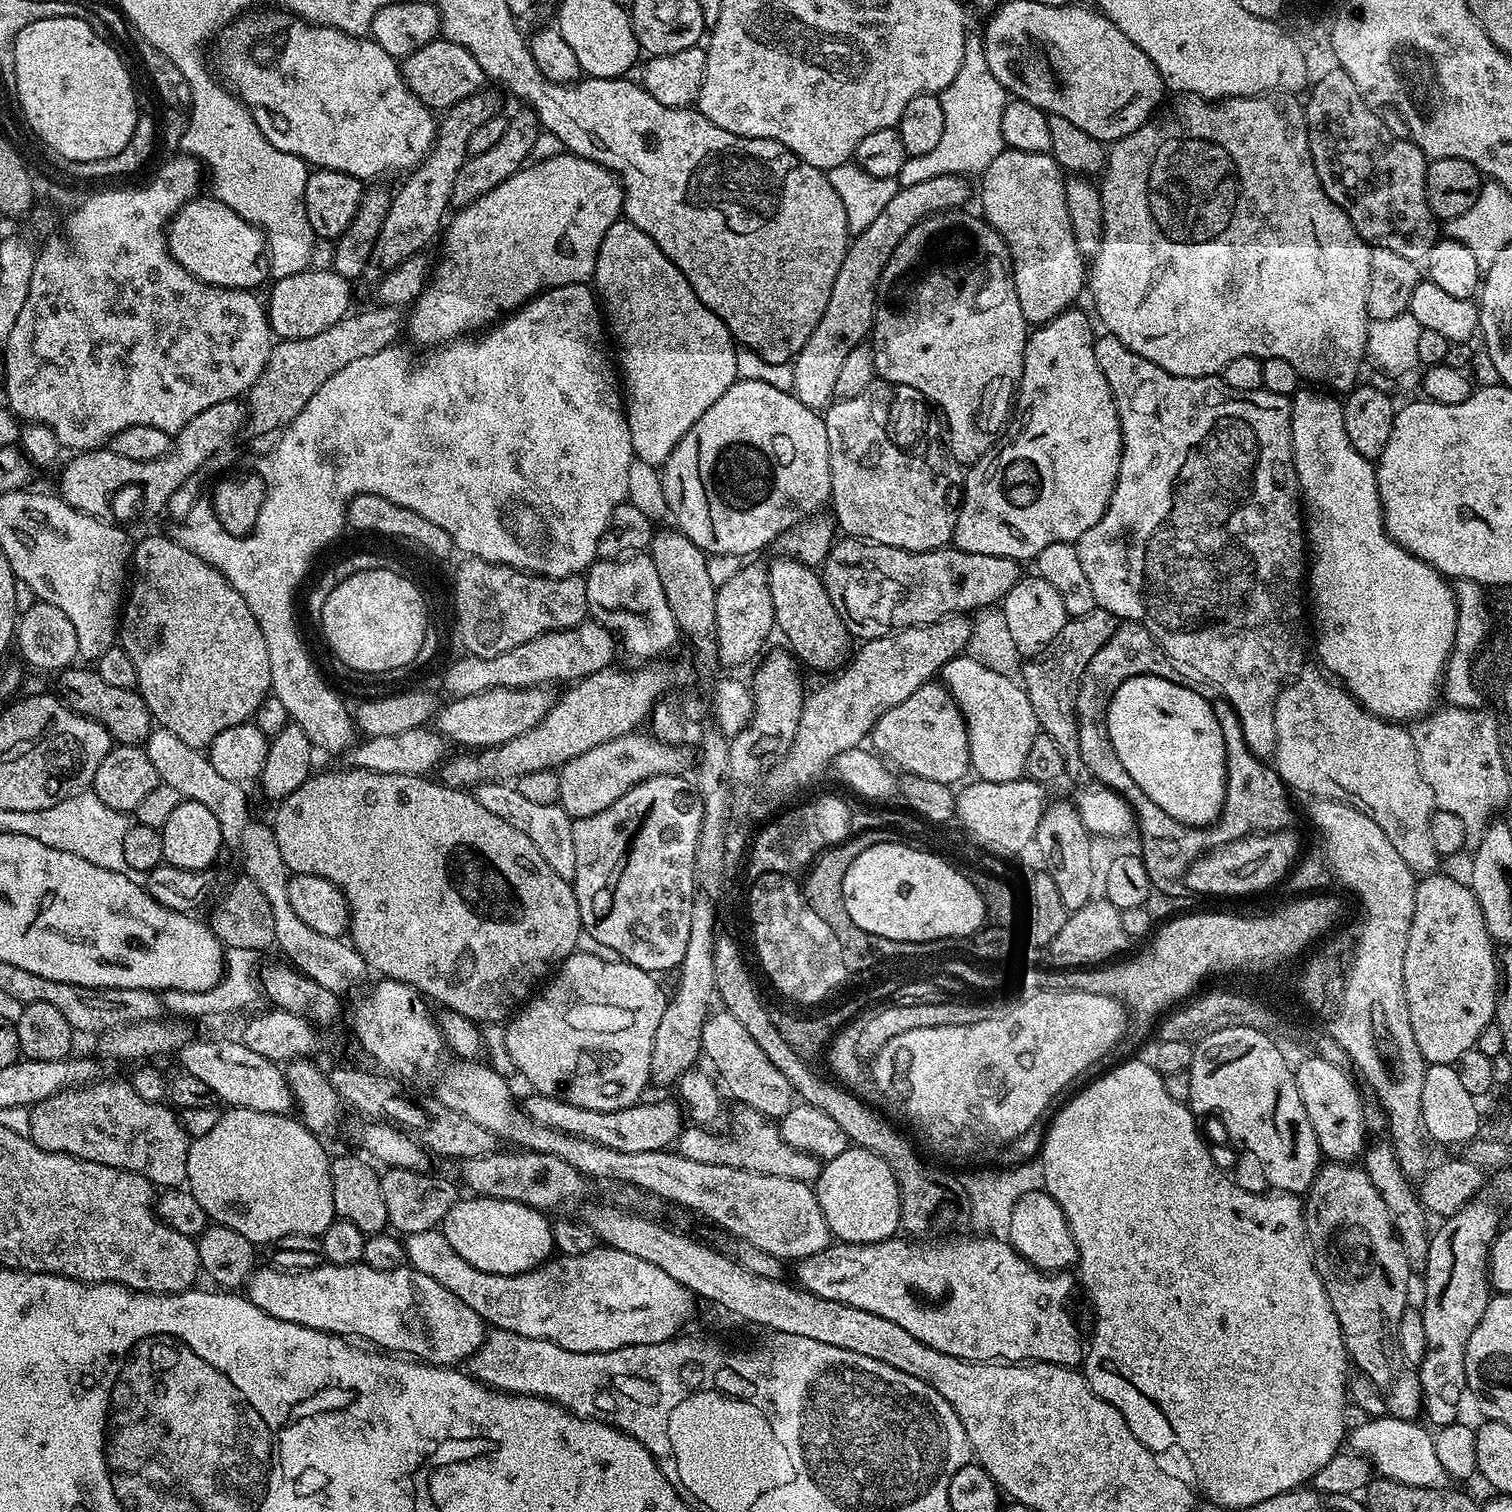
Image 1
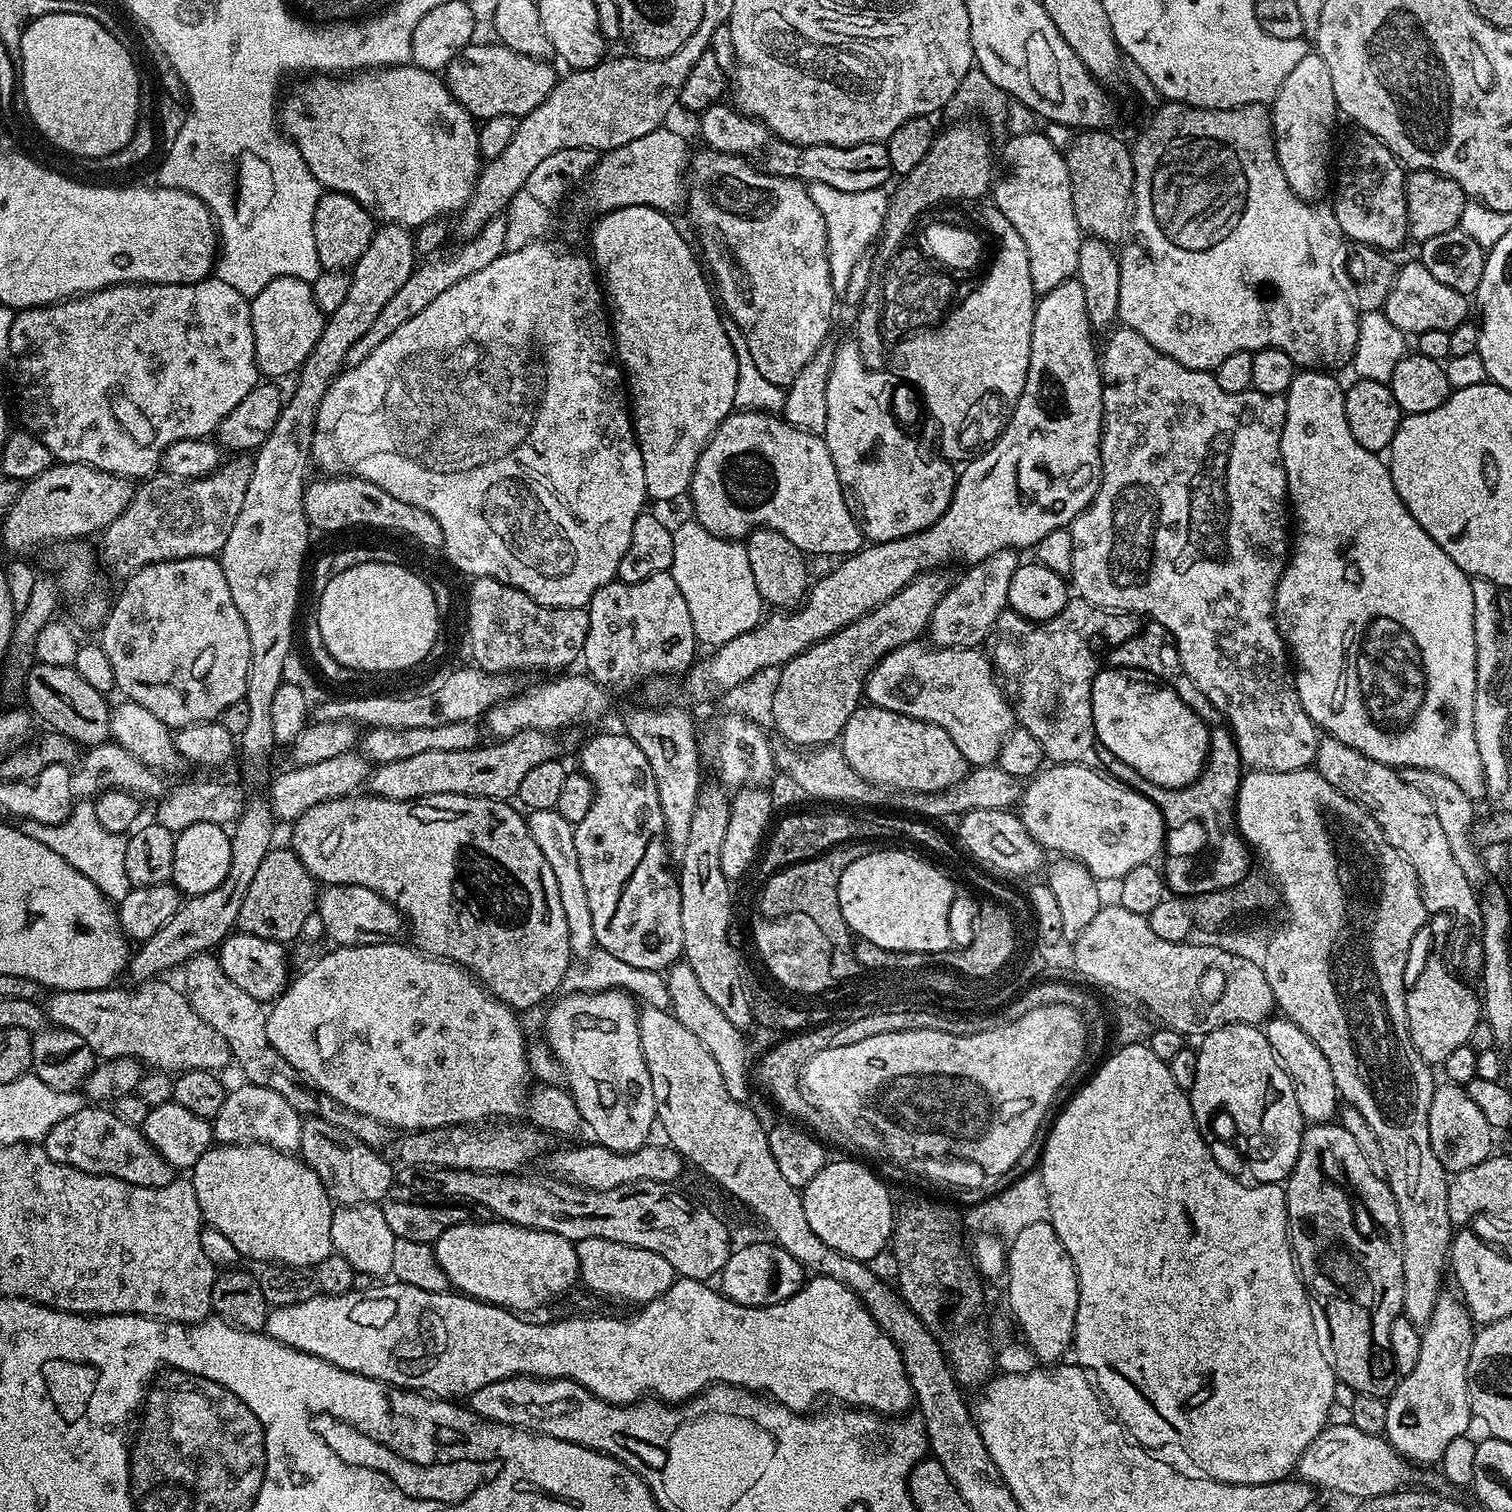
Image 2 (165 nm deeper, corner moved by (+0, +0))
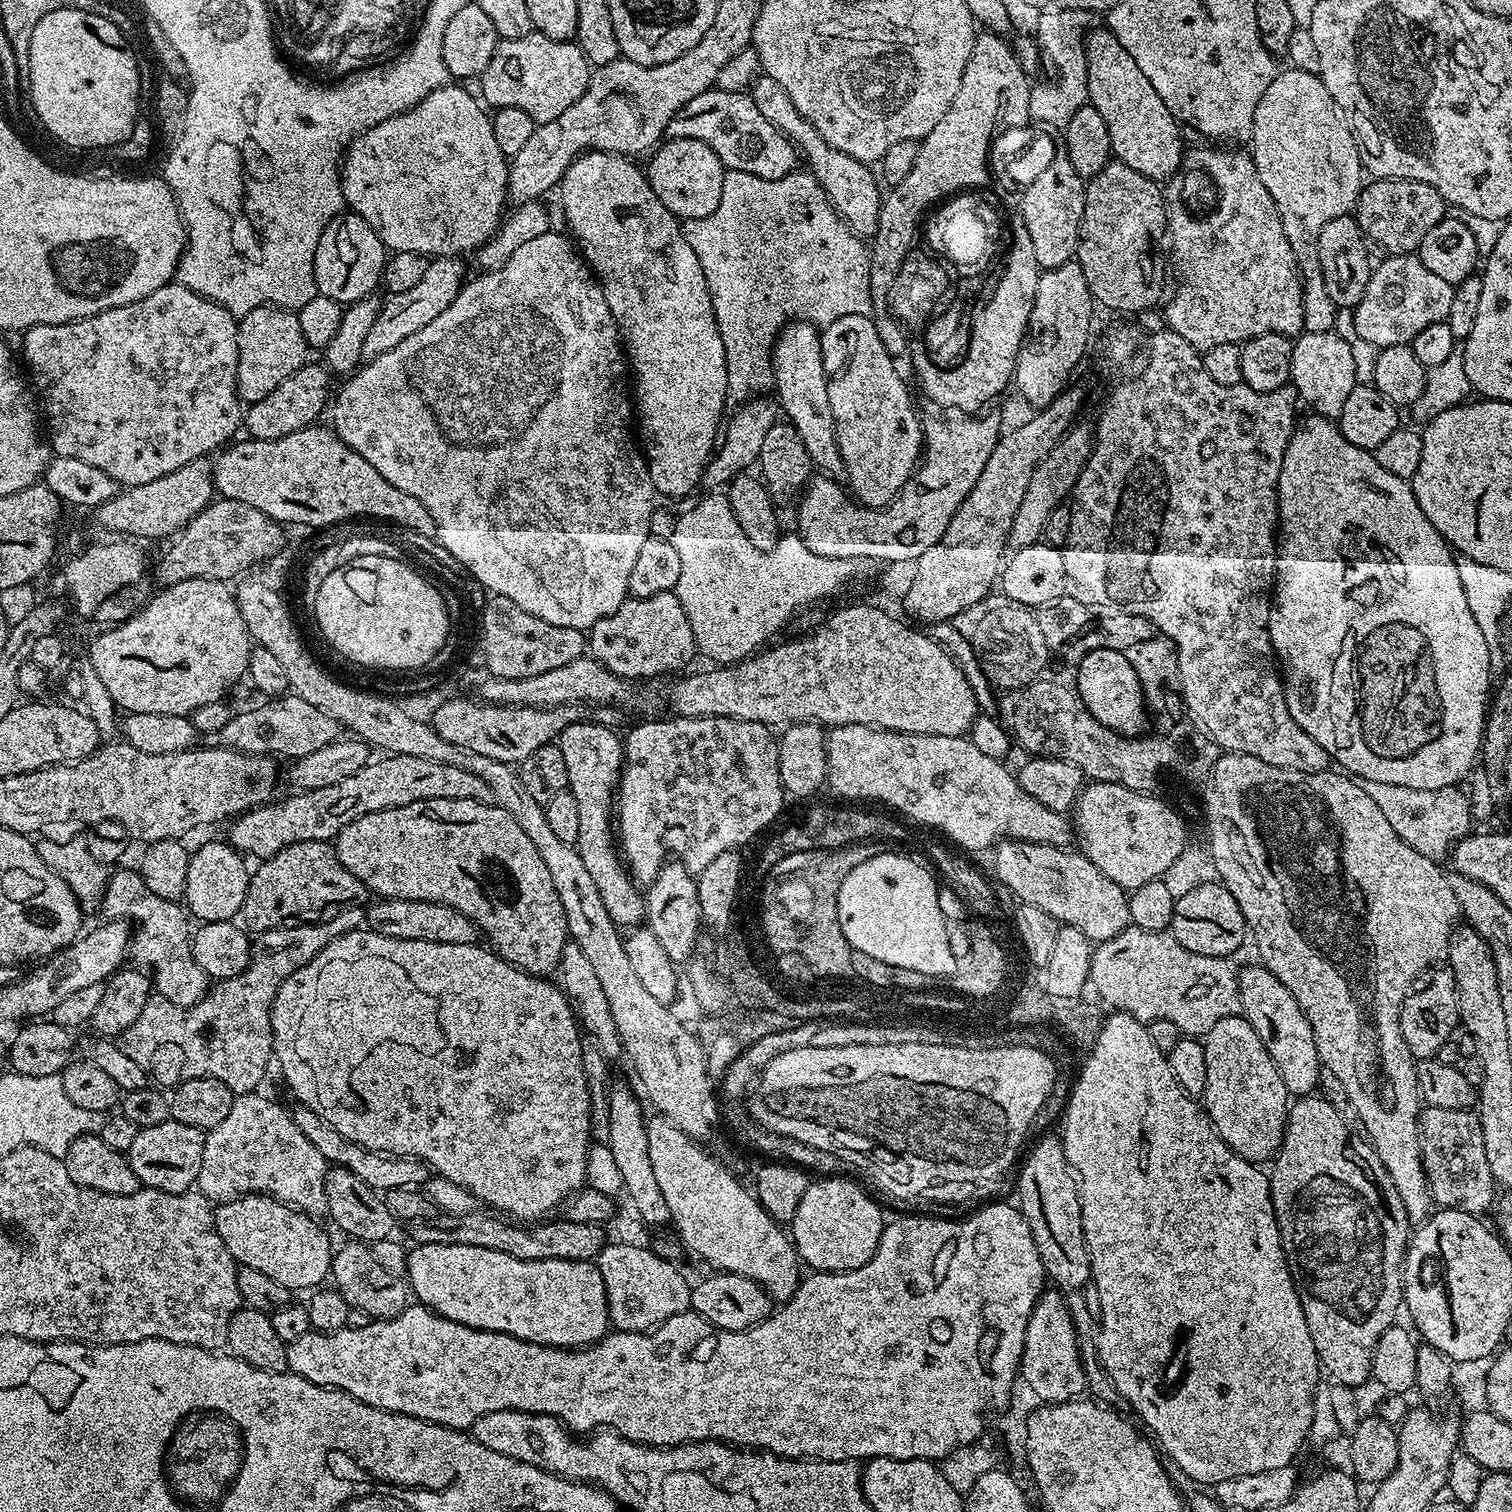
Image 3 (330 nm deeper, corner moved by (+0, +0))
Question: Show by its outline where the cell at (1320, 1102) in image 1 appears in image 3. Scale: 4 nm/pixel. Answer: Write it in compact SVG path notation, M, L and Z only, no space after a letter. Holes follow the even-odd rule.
M1263 966L1256 968L1240 968L1238 979L1240 982L1240 1007L1244 1019L1254 1026L1254 1034L1262 1038L1262 1046L1270 1054L1274 1066L1278 1066L1278 1074L1282 1074L1282 1082L1286 1086L1289 1097L1299 1098L1301 1096L1311 1096L1317 1091L1322 1065L1318 1058L1318 1046L1314 1046L1314 1030L1310 1030L1310 1022L1306 1022L1306 1014L1302 1014L1302 1006L1294 1002L1294 994L1270 974L1270 970Z

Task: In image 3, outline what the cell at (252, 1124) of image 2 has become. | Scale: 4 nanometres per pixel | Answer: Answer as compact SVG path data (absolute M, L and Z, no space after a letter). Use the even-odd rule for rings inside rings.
M259 1091L245 1092L237 1095L230 1106L230 1114L218 1122L218 1126L207 1129L202 1150L202 1170L198 1174L196 1184L213 1202L235 1200L237 1196L246 1196L249 1192L259 1192L265 1196L273 1196L291 1208L307 1212L313 1218L320 1218L327 1213L326 1174L330 1167L327 1160L318 1154L318 1150L294 1126L292 1113L286 1107L275 1104L268 1096L260 1096Z

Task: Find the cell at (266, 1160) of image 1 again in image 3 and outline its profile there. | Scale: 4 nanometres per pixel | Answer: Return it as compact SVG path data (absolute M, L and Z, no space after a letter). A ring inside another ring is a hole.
M249 1192L246 1196L237 1196L235 1200L217 1203L214 1215L218 1234L237 1265L262 1270L262 1274L274 1278L278 1286L293 1290L312 1290L329 1279L334 1245L328 1241L321 1221L307 1212L291 1208L273 1196Z

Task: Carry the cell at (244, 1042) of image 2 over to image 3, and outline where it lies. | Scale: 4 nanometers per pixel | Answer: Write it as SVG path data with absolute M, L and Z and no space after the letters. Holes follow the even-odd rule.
M117 867L109 875L108 884L104 887L103 915L109 920L127 920L134 925L130 941L130 956L131 959L136 959L133 961L139 967L150 973L155 995L166 998L166 1002L174 1002L174 1006L182 1006L183 1008L194 1006L199 1000L208 995L210 978L202 970L202 966L198 966L198 962L192 953L194 928L193 925L188 925L188 920L190 921L189 913L175 900L158 898L158 894L154 894L146 886L146 882L140 877L140 873L135 867L124 867Z

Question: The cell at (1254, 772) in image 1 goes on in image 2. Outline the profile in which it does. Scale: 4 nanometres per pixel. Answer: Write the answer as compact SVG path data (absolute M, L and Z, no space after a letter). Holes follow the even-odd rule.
M1239 789L1214 790L1212 806L1202 806L1204 810L1192 818L1164 820L1163 851L1166 855L1162 871L1167 885L1177 897L1191 898L1234 886L1250 872L1250 849L1236 828L1236 795Z

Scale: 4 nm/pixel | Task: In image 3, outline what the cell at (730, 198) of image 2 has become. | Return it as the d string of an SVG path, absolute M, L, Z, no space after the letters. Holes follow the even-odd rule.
M799 318L786 323L775 337L771 359L779 411L783 415L785 412L794 430L798 430L802 446L806 446L806 454L812 459L813 469L825 476L843 477L844 463L836 442L834 414L830 414L830 394L826 394L826 374L817 325Z

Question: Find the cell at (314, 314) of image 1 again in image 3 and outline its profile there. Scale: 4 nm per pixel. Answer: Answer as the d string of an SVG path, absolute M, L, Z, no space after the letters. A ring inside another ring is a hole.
M265 306L263 308L255 308L250 314L239 317L238 323L240 329L238 330L238 378L236 379L236 393L240 395L241 401L245 405L258 402L262 398L266 398L266 394L270 394L270 390L278 390L278 386L282 382L286 382L286 378L290 378L290 374L294 374L294 370L298 370L309 359L310 349L306 338L302 338L302 326L300 325L299 315L295 311L286 308L277 308L275 306Z

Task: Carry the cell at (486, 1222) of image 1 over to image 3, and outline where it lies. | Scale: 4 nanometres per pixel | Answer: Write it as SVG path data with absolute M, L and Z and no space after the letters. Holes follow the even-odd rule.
M466 1243L459 1244L421 1244L415 1245L416 1249L407 1253L408 1270L406 1273L407 1283L414 1293L415 1299L426 1308L431 1308L440 1316L450 1318L462 1326L470 1326L478 1330L490 1330L491 1332L505 1332L514 1338L529 1340L535 1344L548 1344L551 1348L578 1348L591 1346L597 1340L607 1336L610 1331L610 1317L608 1314L608 1287L604 1285L602 1274L590 1260L563 1260L562 1258L546 1258L545 1260L523 1260L514 1258L505 1252L488 1250L482 1246L470 1246Z

